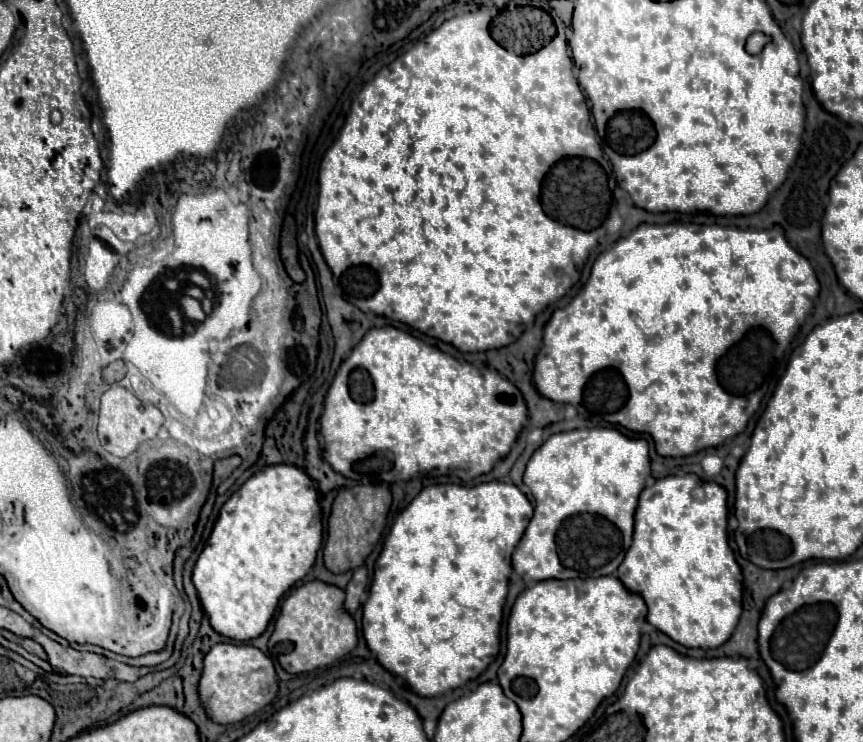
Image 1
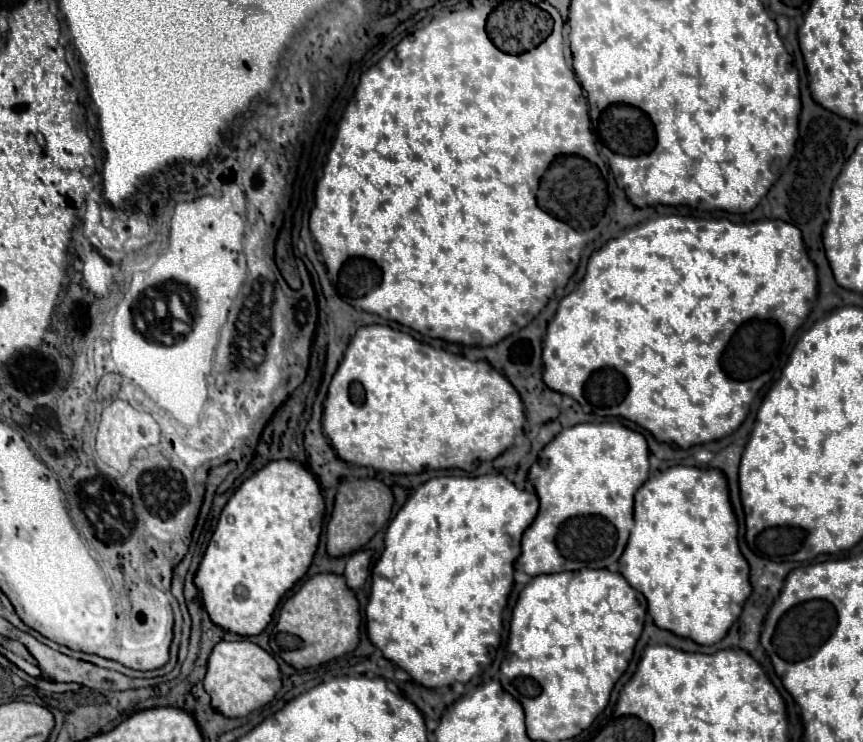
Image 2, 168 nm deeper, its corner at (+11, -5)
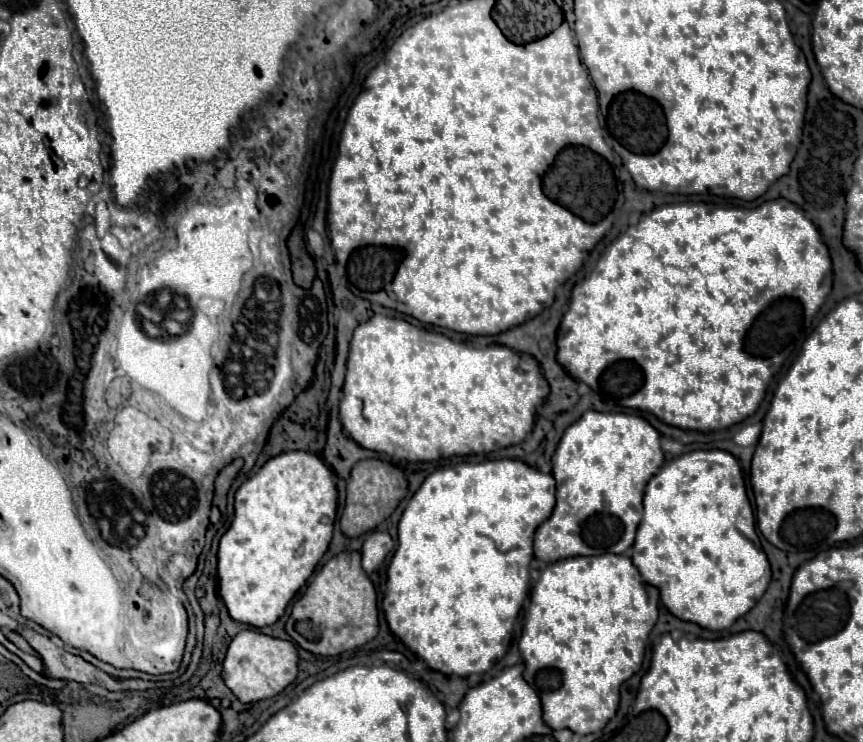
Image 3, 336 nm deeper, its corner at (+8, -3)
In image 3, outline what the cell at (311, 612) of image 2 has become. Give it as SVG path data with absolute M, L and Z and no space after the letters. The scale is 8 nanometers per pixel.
M346 551L332 557L310 581L306 593L294 603L286 623L290 639L316 655L338 655L372 641L378 635L378 597L376 589L362 569L360 551Z

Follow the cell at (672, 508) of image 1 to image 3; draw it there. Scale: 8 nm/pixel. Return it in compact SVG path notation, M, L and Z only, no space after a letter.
M712 449L712 451L690 451L686 455L680 455L676 459L672 459L670 463L666 463L650 481L648 481L648 487L646 487L646 493L644 493L644 517L640 521L640 527L638 527L638 533L636 533L636 541L634 541L634 547L632 547L632 561L634 565L640 569L642 577L656 585L660 589L660 599L662 603L668 607L668 611L684 621L692 621L692 623L698 623L706 629L712 629L712 631L720 631L720 629L728 629L738 617L742 617L744 613L748 613L754 603L764 595L770 579L772 579L772 571L770 571L770 563L768 563L768 557L760 545L760 537L756 533L756 523L754 523L754 511L752 511L752 505L748 501L748 495L746 495L746 483L744 483L744 477L742 477L742 471L740 471L740 463L738 459L728 453L728 451L720 451L720 449Z

